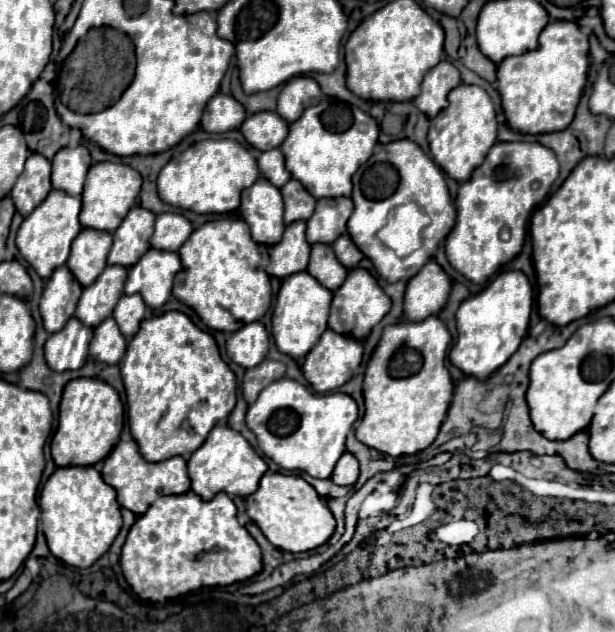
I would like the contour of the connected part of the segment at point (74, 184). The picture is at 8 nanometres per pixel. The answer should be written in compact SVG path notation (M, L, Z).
M84 146L64 148L52 158L52 188L80 196L92 158Z

